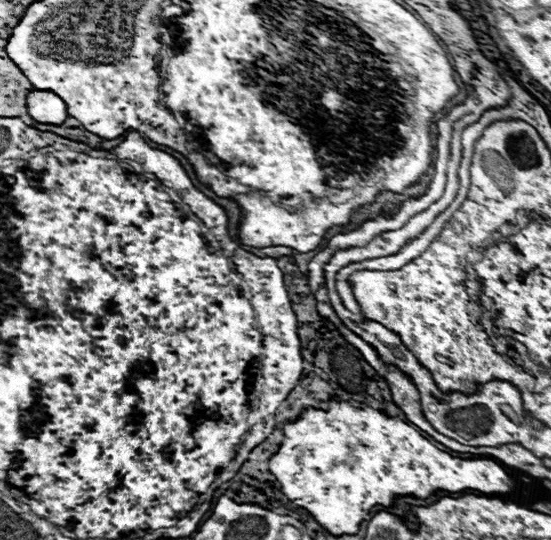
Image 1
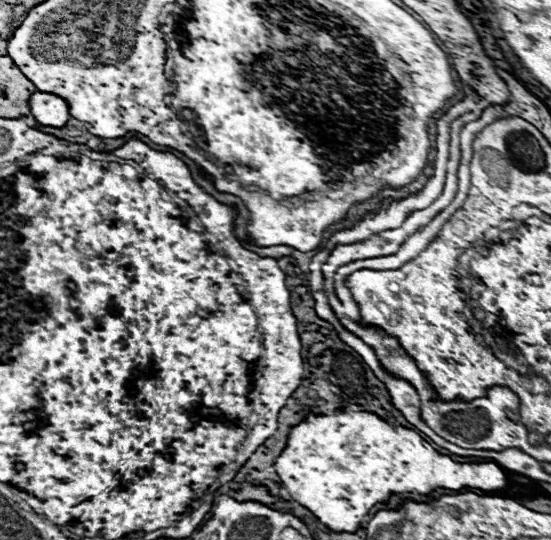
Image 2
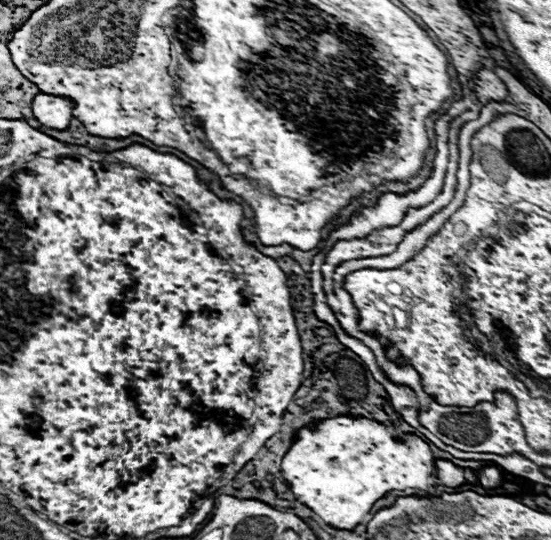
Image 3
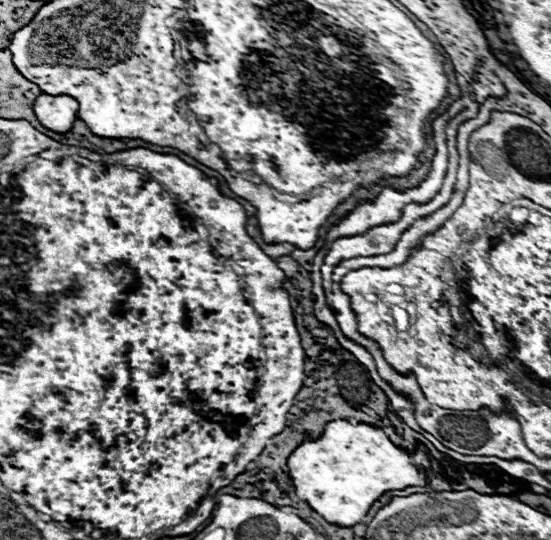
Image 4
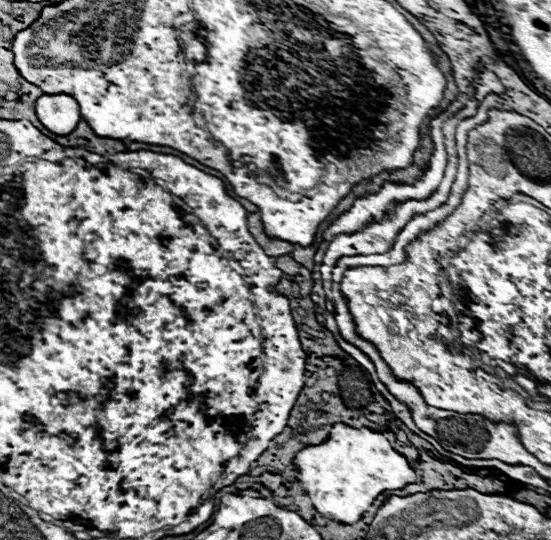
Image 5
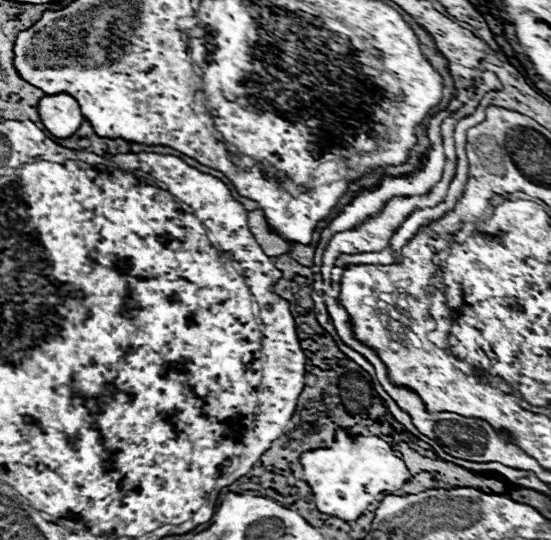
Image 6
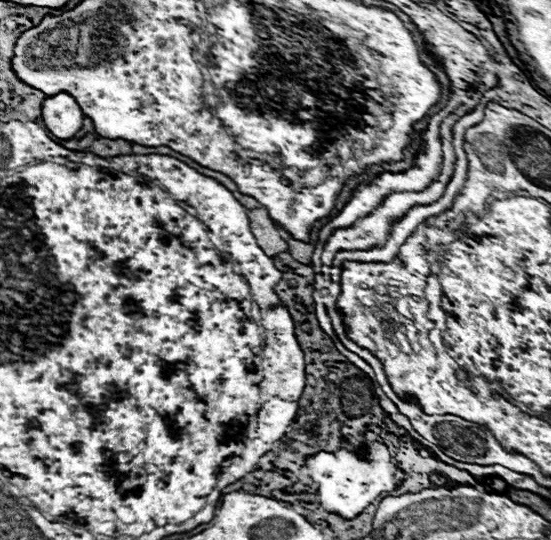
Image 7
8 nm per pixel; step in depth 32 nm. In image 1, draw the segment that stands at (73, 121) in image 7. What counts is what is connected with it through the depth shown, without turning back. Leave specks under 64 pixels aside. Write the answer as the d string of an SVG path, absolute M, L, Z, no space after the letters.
M32 90L26 96L28 114L42 124L62 124L68 118L66 102L50 90Z

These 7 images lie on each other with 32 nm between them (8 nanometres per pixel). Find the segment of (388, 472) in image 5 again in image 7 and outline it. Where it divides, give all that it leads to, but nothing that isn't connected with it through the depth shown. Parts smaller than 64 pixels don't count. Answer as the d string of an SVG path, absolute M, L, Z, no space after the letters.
M366 442L366 454L368 458L364 460L358 450L350 448L350 444L344 444L342 450L338 450L336 454L318 452L306 458L310 478L318 484L322 510L338 514L346 520L354 520L382 492L392 492L398 488L400 480L404 478L404 470L396 462L396 458L390 456L388 448L382 442Z

